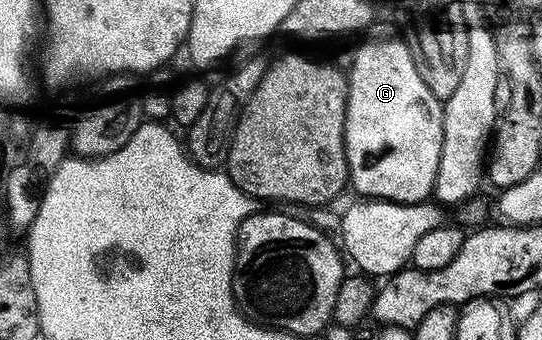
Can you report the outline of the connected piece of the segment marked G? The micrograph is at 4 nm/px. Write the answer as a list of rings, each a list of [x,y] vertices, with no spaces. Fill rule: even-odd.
[[[402,38],[396,40],[367,40],[358,45],[355,64],[349,69],[347,82],[347,117],[345,118],[345,150],[347,151],[347,171],[349,184],[356,188],[363,198],[372,200],[391,200],[394,204],[421,204],[434,193],[437,166],[441,162],[441,142],[443,141],[443,104],[425,86],[421,74],[417,70],[414,58],[407,48],[407,41]]]

